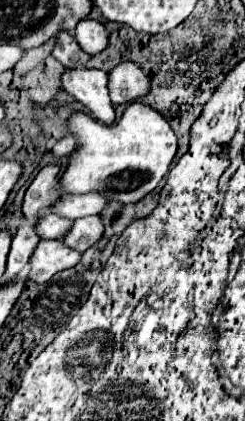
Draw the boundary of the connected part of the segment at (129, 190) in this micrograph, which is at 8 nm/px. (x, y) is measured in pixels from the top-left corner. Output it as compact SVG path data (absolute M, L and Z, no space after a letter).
M137 101L125 109L123 117L117 121L117 125L105 125L105 123L95 121L93 117L89 117L83 111L75 111L67 119L67 131L69 131L69 135L73 135L79 141L79 147L69 157L69 165L67 165L65 173L61 175L61 189L71 195L101 193L109 203L117 201L117 203L127 205L127 203L135 203L141 197L145 197L147 193L151 193L159 185L159 181L167 175L171 161L175 157L175 151L177 151L177 137L175 137L171 125L165 121L165 117L159 111L155 111L153 107L137 103Z

